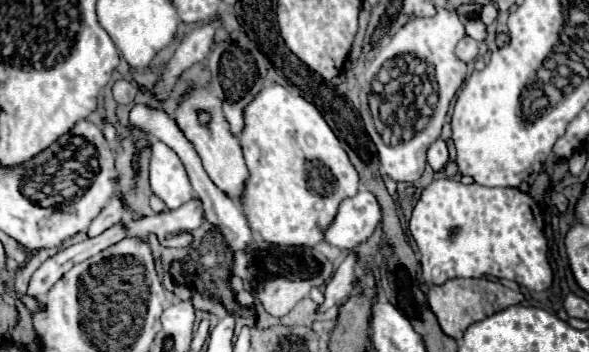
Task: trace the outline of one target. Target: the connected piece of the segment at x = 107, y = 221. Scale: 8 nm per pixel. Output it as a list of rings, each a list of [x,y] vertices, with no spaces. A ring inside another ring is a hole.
[[[111,198],[109,204],[101,210],[101,214],[99,214],[99,216],[91,222],[91,226],[87,228],[87,236],[89,236],[89,238],[99,236],[99,234],[105,232],[107,228],[111,228],[111,226],[115,226],[117,222],[121,222],[121,218],[123,218],[123,206],[121,206],[121,202],[119,202],[117,198]]]

